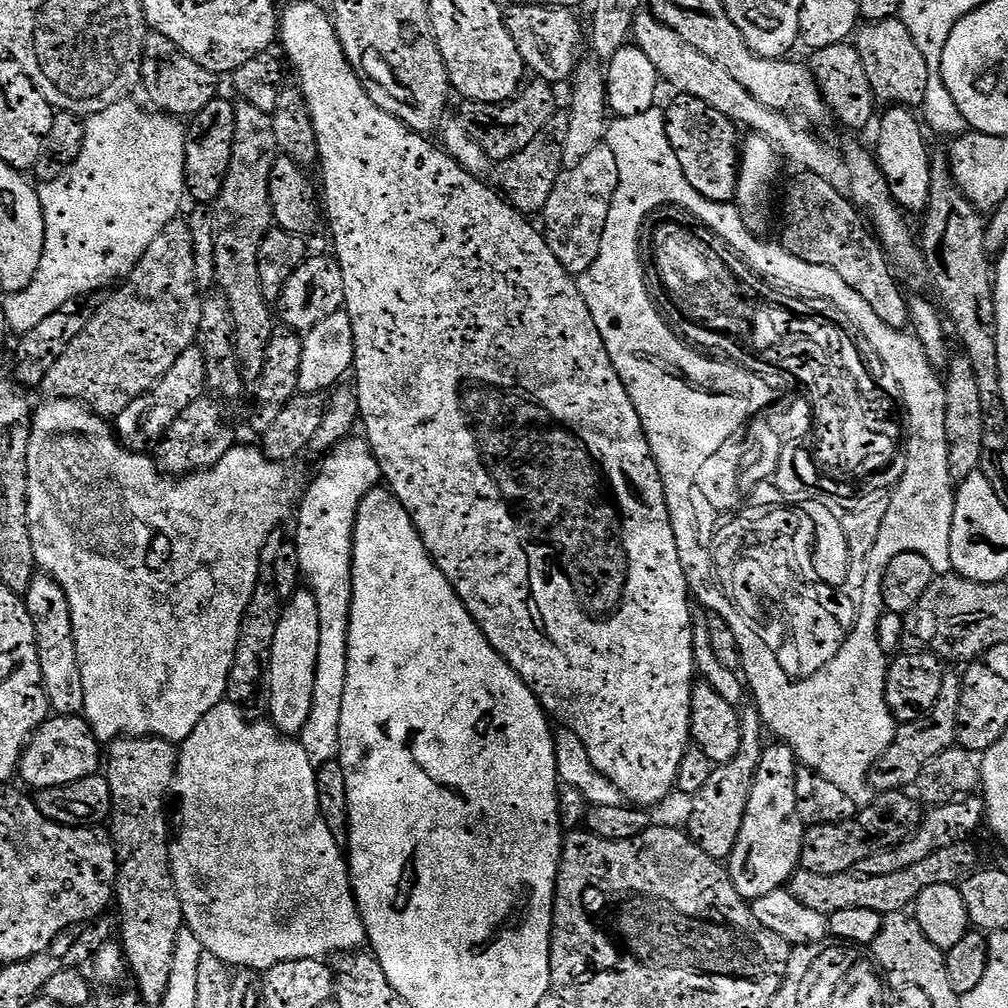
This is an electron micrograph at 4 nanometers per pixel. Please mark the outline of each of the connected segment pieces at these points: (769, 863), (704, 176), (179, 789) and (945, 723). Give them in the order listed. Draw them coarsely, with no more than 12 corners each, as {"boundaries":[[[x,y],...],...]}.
{"boundaries":[[[788,744],[763,749],[726,864],[745,902],[800,868],[806,826]],[[691,98],[666,108],[668,141],[700,196],[731,201],[737,129]],[[221,702],[179,745],[172,881],[236,970],[368,932],[317,765]],[[945,675],[922,726],[900,726],[873,793],[912,784],[957,743],[959,675]]]}

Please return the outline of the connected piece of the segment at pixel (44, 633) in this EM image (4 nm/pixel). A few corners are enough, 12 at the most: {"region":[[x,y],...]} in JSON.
{"region":[[51,576],[23,594],[49,709],[84,711],[70,602]]}

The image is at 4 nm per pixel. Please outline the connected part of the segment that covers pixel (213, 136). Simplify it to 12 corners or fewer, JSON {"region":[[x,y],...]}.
{"region":[[217,98],[191,117],[184,186],[211,206],[232,157],[236,104]]}

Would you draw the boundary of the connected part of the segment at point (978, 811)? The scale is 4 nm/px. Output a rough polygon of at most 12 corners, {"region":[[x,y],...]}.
{"region":[[976,794],[927,810],[920,829],[858,866],[859,875],[906,870],[968,838],[985,819]]}

